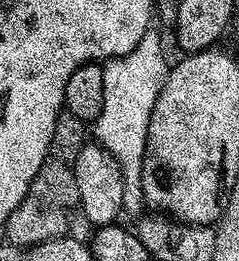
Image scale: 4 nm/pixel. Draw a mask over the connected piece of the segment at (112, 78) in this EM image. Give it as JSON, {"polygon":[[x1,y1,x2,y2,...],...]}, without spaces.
{"polygon":[[153,30,139,38,139,46,135,46,131,54,123,54,104,65,103,110,95,124,101,127,102,146,113,152,118,165,140,166,143,162,151,110,155,110,155,98,159,98,163,82,167,82,170,67,171,60,165,57,165,48]]}

